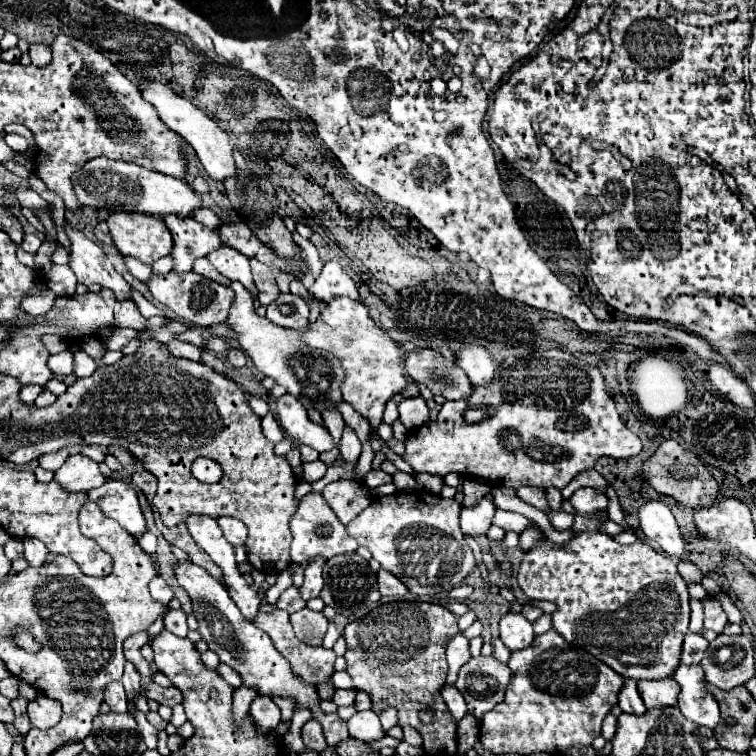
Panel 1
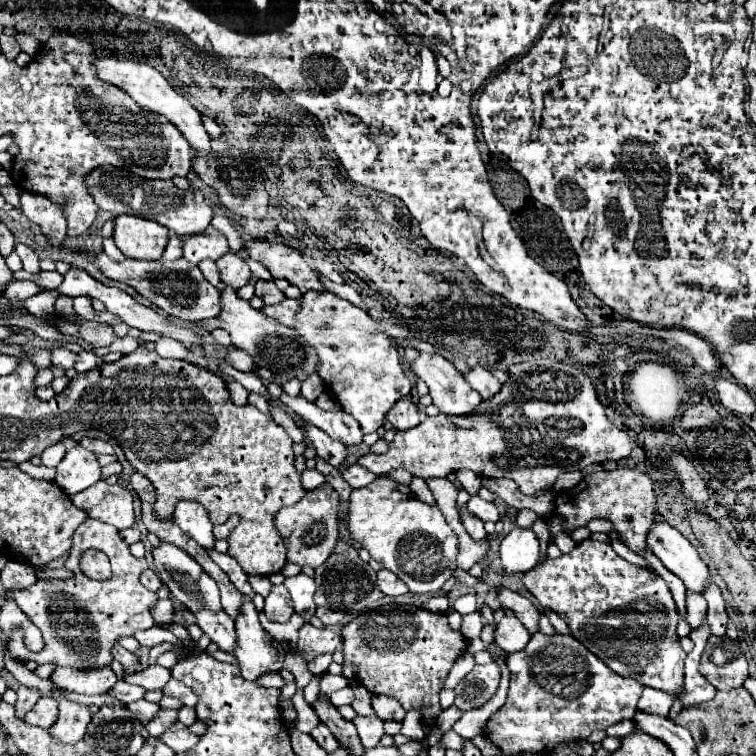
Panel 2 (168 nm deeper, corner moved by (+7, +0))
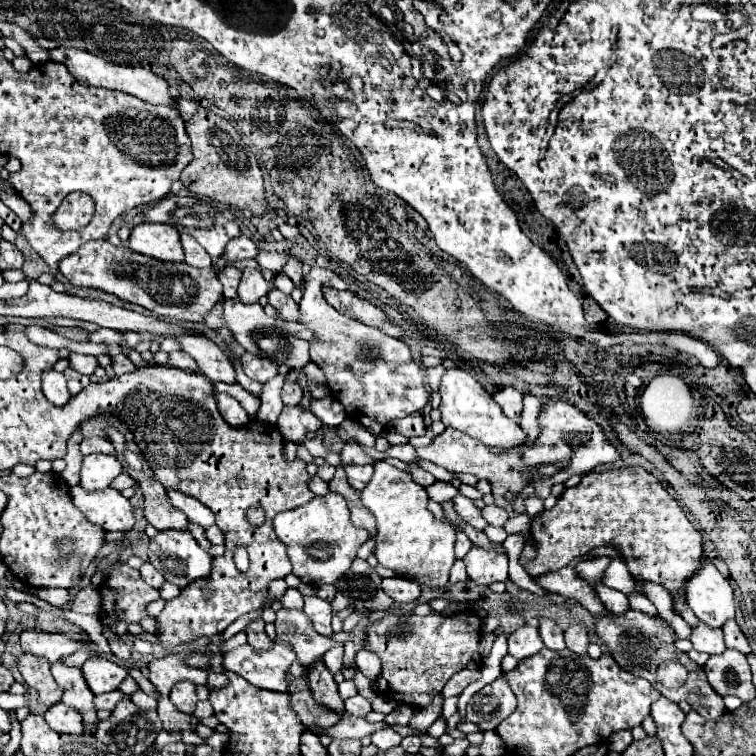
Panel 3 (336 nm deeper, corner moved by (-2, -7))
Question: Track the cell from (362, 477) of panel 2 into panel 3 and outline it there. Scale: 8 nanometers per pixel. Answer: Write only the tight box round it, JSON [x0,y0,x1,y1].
[344,465,374,491]

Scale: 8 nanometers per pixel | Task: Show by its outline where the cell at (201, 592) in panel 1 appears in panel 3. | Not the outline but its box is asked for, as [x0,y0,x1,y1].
[148,531,212,589]

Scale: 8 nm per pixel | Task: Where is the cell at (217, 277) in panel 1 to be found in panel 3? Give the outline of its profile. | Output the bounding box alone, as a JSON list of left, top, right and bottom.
[218,267,242,299]

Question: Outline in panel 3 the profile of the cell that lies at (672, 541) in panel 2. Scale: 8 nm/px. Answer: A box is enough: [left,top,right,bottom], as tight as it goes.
[686,561,734,629]

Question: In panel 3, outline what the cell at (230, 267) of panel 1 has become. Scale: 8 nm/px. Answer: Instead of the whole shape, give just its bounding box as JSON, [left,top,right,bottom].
[238,269,270,303]

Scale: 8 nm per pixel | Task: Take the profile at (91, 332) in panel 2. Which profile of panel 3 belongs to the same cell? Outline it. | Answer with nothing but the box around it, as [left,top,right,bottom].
[110,345,136,375]

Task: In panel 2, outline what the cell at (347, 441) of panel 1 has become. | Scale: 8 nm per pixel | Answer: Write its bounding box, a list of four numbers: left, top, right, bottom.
[281,394,363,446]

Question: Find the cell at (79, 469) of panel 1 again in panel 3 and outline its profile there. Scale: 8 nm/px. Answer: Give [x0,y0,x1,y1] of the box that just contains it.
[80,455,122,491]

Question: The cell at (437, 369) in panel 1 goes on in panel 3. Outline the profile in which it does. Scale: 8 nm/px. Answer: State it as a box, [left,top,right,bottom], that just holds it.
[440,369,526,447]

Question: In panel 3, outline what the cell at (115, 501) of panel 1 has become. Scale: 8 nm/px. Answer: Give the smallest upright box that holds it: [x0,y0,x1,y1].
[70,485,134,531]

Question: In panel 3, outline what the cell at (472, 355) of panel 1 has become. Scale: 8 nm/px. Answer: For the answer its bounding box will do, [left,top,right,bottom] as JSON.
[494,387,522,423]

